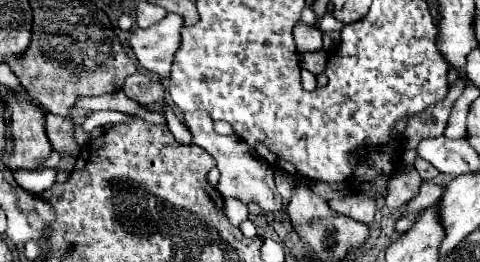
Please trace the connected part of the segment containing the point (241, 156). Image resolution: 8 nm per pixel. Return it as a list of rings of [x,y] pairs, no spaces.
[[[184,113],[184,125],[192,133],[192,143],[206,149],[216,159],[216,163],[218,163],[216,167],[220,169],[220,181],[218,181],[216,189],[224,197],[234,197],[234,199],[240,199],[242,203],[256,203],[266,213],[278,213],[280,211],[280,193],[276,191],[276,185],[272,181],[272,169],[264,163],[264,159],[256,157],[252,147],[248,147],[238,137],[218,135],[214,131],[212,119],[208,119],[208,115]]]

